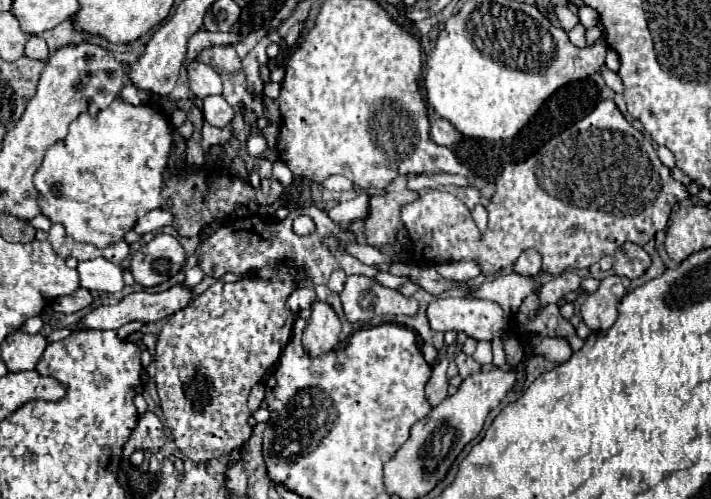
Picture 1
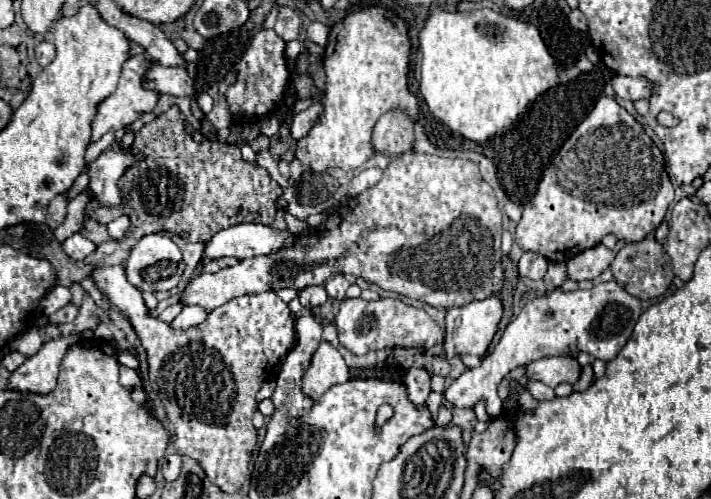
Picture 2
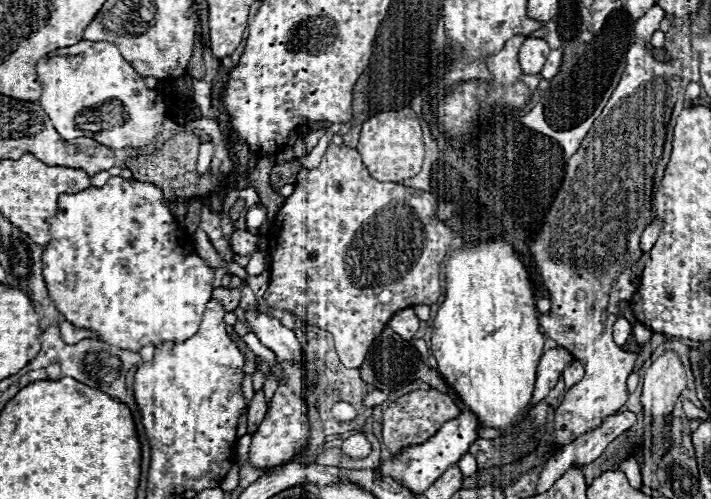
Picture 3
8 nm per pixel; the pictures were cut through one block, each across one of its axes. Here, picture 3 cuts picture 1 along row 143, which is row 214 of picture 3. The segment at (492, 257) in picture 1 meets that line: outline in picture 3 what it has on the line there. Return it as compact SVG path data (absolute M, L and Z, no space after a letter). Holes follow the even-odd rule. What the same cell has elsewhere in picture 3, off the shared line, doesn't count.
M656 5L634 22L635 42L626 54L626 70L620 78L620 84L614 90L610 102L606 104L602 116L596 118L594 126L590 128L578 152L568 160L562 188L558 190L558 196L554 198L546 214L544 226L540 228L536 238L530 240L530 252L534 254L538 272L552 300L552 310L548 314L540 314L540 326L550 338L554 338L560 346L576 354L576 358L586 366L584 378L576 382L574 386L570 386L564 402L556 410L552 438L558 444L558 448L568 446L572 440L580 438L582 434L600 428L604 418L616 414L630 396L630 392L626 390L626 378L634 370L634 362L638 354L624 352L622 348L614 344L613 326L618 316L618 302L630 300L636 292L636 288L630 284L630 276L622 275L620 272L626 268L632 268L642 256L640 234L644 232L648 224L648 214L650 214L650 210L646 208L650 198L644 198L644 194L648 190L648 184L654 182L656 164L660 160L662 146L664 146L666 126L670 122L672 106L676 104L676 94L680 88L680 84L676 82L680 82L682 62L674 62L674 64L656 62L647 50L650 37L659 29L664 17L665 12Z

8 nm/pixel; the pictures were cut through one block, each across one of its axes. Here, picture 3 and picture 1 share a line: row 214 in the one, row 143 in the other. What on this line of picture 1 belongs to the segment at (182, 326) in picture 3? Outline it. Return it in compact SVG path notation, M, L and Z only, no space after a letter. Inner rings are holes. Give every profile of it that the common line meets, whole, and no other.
M118 96L108 108L98 110L96 114L80 114L70 124L66 138L48 148L40 168L34 174L38 206L42 214L46 214L52 222L62 224L68 236L72 236L76 242L88 242L98 248L108 248L124 240L124 234L134 228L138 218L162 206L160 192L170 148L172 132L164 114L148 104L132 106Z

